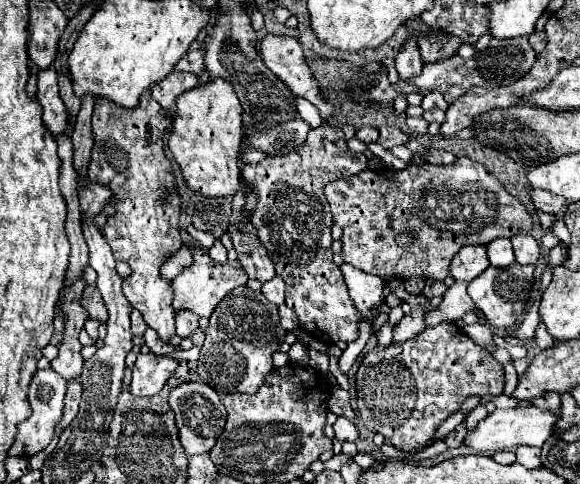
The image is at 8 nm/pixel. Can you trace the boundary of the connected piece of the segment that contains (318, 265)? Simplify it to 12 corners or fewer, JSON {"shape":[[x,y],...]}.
{"shape":[[341,127],[243,169],[251,223],[303,331],[331,345],[363,317],[333,263],[323,187],[367,157]]}

